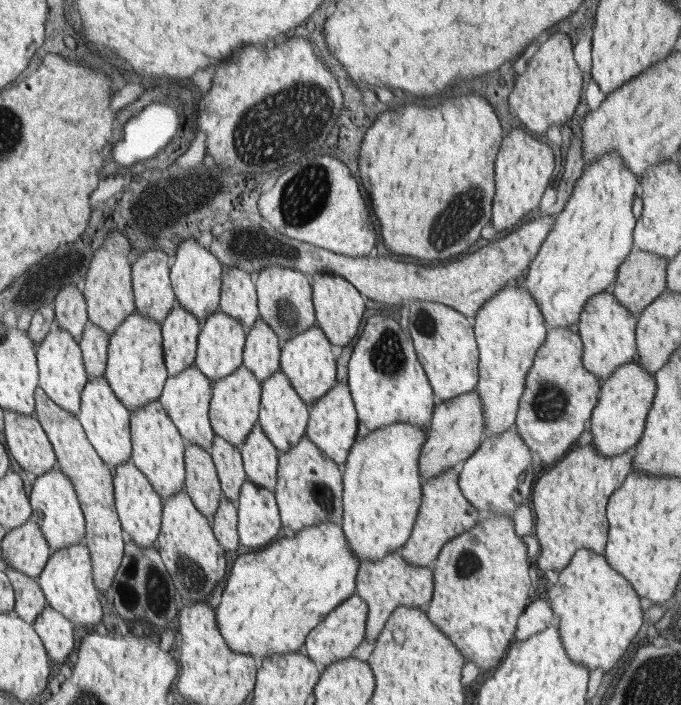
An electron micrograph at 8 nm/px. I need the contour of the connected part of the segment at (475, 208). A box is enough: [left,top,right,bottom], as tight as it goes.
[360,92,502,264]

